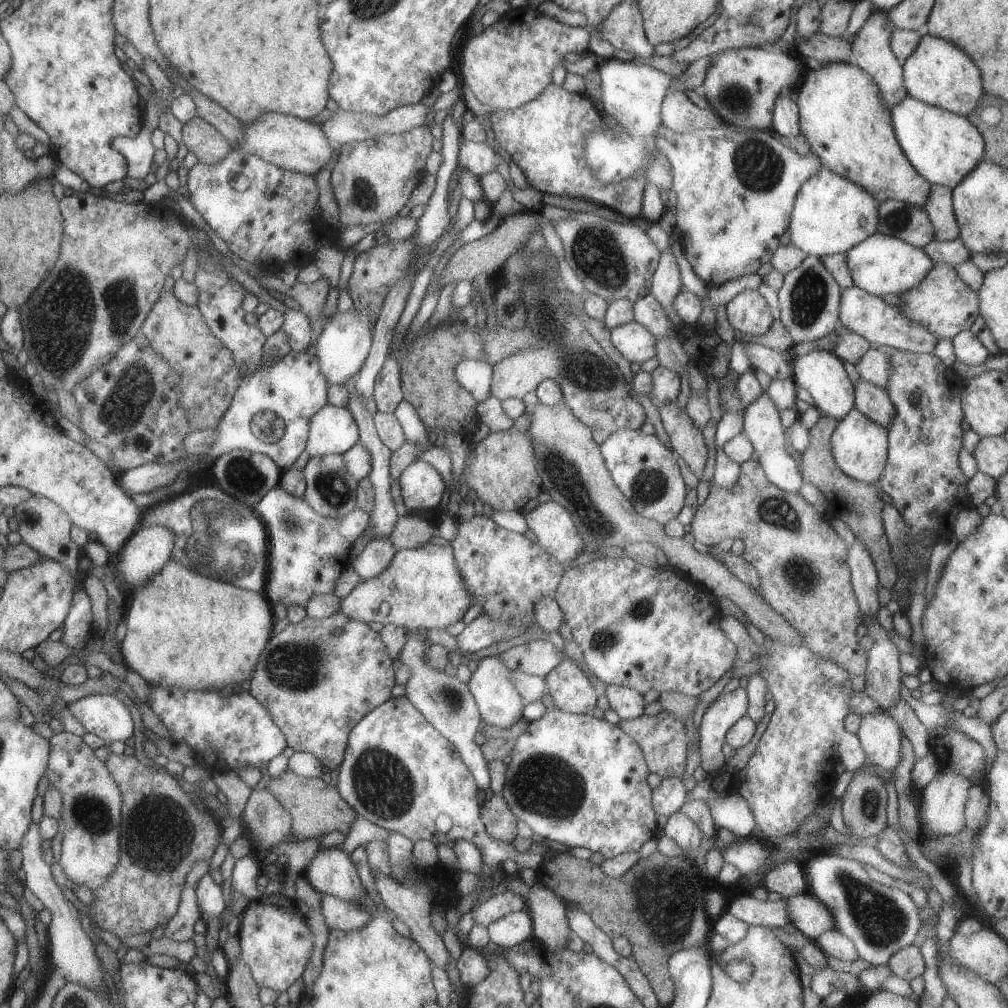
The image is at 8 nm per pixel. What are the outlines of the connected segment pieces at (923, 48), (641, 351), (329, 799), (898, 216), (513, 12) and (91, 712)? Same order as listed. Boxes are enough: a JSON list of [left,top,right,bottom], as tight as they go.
[[902,32,984,117],[610,321,656,365],[267,769,355,841],[876,200,934,249],[461,6,589,111],[67,695,133,745]]

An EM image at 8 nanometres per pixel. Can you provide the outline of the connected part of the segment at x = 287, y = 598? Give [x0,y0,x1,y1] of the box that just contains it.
[252,487,368,608]

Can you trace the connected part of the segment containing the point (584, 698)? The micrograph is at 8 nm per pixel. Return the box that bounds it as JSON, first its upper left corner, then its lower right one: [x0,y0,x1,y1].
[545,658,597,714]

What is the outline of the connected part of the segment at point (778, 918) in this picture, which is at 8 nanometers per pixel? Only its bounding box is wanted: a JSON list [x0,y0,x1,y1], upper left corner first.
[725,894,789,928]

